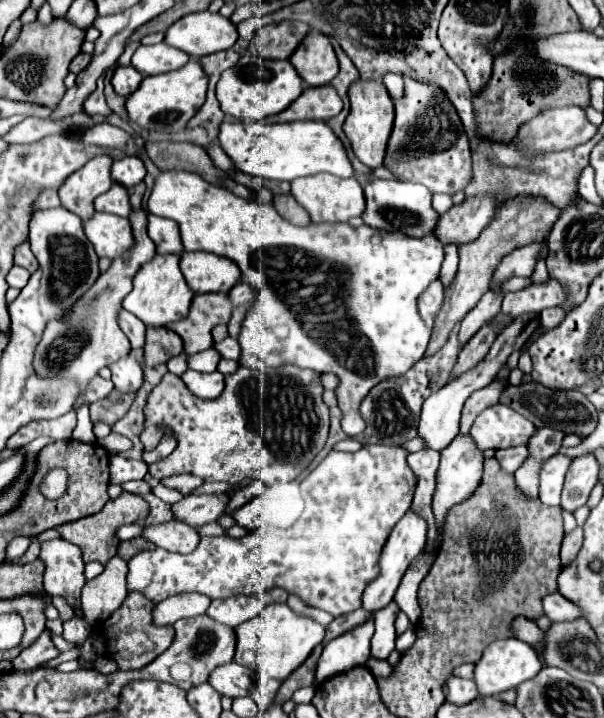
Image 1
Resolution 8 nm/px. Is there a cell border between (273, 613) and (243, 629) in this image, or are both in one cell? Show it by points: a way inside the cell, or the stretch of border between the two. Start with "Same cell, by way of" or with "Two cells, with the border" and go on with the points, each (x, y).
Same cell, by way of (262, 625)

